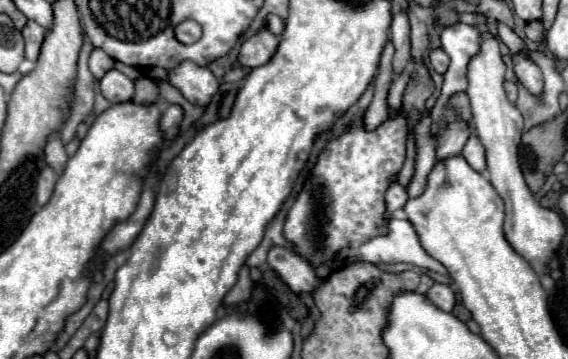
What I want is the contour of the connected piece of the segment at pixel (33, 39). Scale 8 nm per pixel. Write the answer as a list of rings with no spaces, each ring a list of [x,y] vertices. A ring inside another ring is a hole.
[[[36,21],[26,23],[26,27],[22,29],[22,35],[24,35],[24,41],[26,41],[26,59],[30,59],[30,61],[38,59],[44,33],[46,33],[46,29],[40,27]]]

